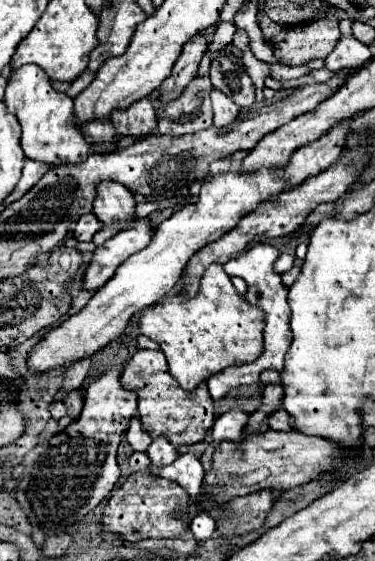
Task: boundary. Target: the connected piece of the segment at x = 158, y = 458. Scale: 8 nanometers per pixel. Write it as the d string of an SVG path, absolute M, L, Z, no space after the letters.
M158 437L152 441L152 445L146 449L146 455L150 457L152 465L154 467L164 467L164 465L170 465L176 457L178 457L178 451L174 449L174 445L166 439L166 437Z

